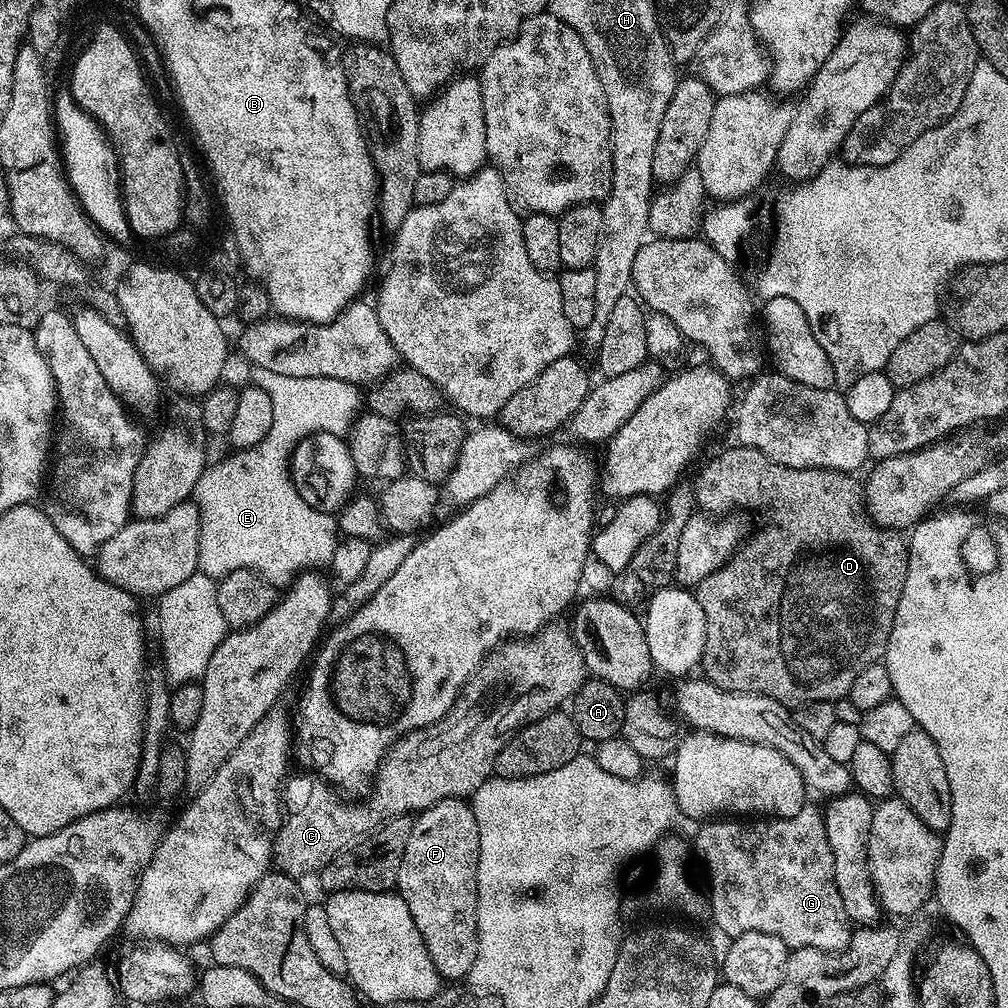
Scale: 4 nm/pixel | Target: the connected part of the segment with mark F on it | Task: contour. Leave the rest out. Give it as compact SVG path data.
M457 798L455 800L443 800L434 806L425 808L423 812L419 813L412 821L412 829L410 830L410 839L406 841L406 854L402 854L402 866L398 866L398 878L396 879L395 891L404 899L406 906L410 906L410 915L414 917L414 926L418 926L418 934L422 934L422 942L426 942L426 950L430 954L430 958L434 962L434 966L438 970L438 974L445 981L460 982L467 977L469 970L474 966L474 958L478 958L478 894L476 893L476 879L478 878L478 854L480 853L480 839L478 838L478 818L474 816L474 810L471 803L467 799Z

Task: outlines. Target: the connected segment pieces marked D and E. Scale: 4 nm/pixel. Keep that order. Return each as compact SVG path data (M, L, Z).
M735 446L736 448L728 448L725 452L720 453L714 457L708 465L705 466L701 472L700 477L694 480L696 489L696 502L697 505L705 513L716 514L712 512L728 512L731 508L757 508L758 511L764 515L764 525L749 538L748 541L741 543L739 547L732 553L727 562L725 562L718 570L714 570L714 574L710 574L705 580L699 584L694 590L694 595L698 603L702 606L702 614L706 614L706 646L704 653L700 659L699 667L704 668L703 675L711 684L717 684L720 688L725 688L731 692L753 692L754 694L762 694L766 698L774 698L778 702L782 702L789 709L796 710L801 706L809 704L817 704L820 700L830 700L833 702L840 702L845 699L850 690L850 686L854 686L854 678L858 678L858 674L862 674L862 670L866 670L866 666L877 663L883 657L885 650L888 649L890 642L890 632L894 630L894 618L898 610L898 598L902 598L902 586L906 586L906 578L908 577L908 544L906 543L899 531L895 528L885 528L883 524L874 519L872 512L869 511L869 506L866 503L866 493L864 485L855 475L847 472L835 472L829 468L791 468L790 466L782 466L778 462L774 462L770 458L766 458L766 454L762 454L753 448L745 448L743 446Z
M266 372L262 379L262 386L274 406L274 426L270 426L270 434L266 434L258 446L233 451L222 462L208 464L196 483L194 500L200 505L199 571L219 578L234 570L249 568L273 586L288 586L302 572L331 565L338 543L337 517L331 512L318 511L298 494L290 473L290 457L296 443L315 432L344 436L361 411L362 392L357 385L338 378L290 378Z

